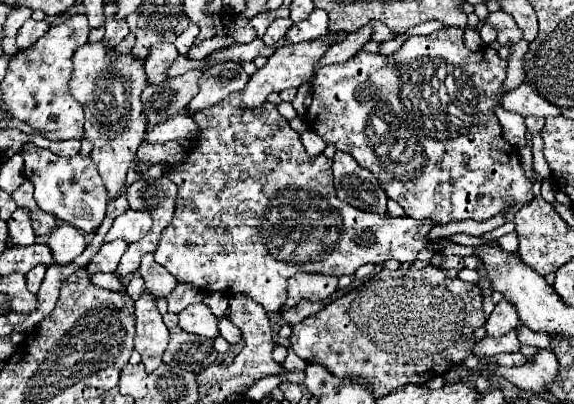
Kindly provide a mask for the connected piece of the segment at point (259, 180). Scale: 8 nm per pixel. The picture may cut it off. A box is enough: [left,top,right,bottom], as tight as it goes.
[155,93,435,313]

